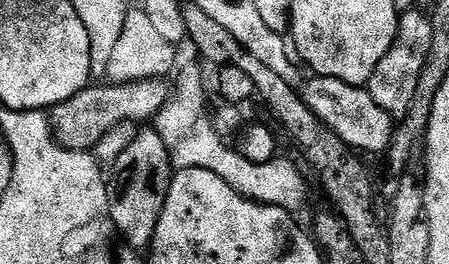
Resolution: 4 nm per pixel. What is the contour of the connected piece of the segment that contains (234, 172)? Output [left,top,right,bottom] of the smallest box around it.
[153,62,267,200]

